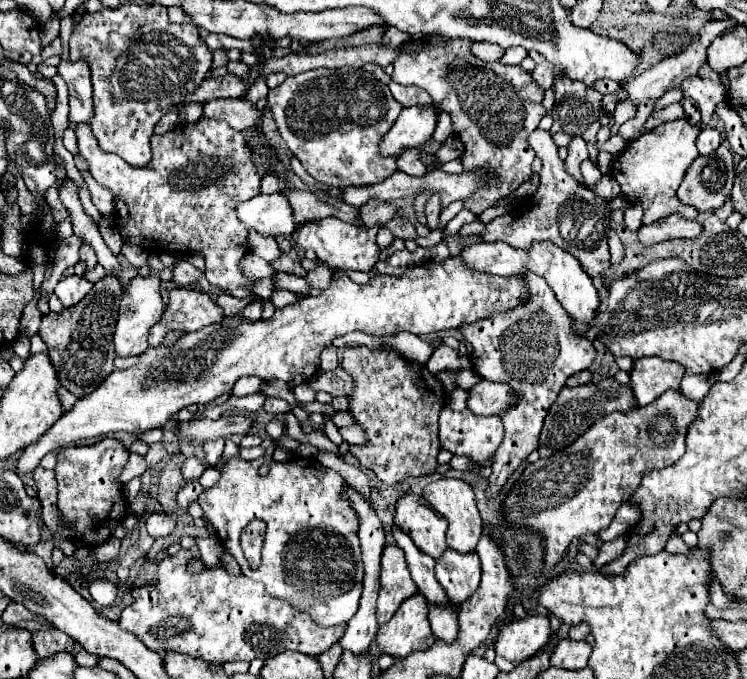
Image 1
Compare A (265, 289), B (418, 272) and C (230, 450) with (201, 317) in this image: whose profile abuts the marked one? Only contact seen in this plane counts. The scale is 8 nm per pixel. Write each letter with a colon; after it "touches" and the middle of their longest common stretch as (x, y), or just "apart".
A: apart
B: touches (206, 325)
C: apart

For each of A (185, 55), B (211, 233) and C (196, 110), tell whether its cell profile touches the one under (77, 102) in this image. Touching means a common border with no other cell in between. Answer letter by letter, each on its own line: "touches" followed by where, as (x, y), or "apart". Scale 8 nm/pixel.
A: touches (91, 84)
B: touches (80, 122)
C: apart

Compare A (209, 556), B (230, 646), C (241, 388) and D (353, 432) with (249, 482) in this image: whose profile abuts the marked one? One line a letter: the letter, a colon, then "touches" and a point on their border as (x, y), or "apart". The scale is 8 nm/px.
A: touches (219, 542)
B: touches (290, 604)
C: apart
D: apart

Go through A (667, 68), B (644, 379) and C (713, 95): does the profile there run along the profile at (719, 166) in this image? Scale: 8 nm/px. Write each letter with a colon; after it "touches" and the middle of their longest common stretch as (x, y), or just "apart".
A: apart
B: apart
C: apart

